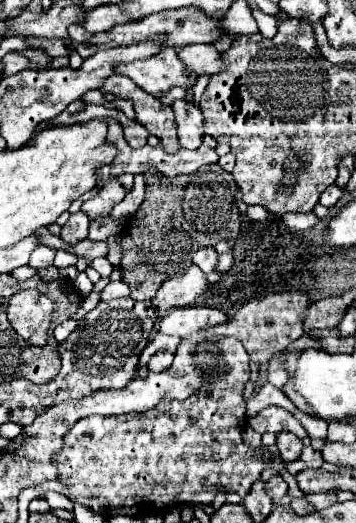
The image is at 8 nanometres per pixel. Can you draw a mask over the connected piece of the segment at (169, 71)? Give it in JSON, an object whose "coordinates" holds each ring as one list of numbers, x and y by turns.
{"coordinates":[[163,48,161,54,149,56,145,60,135,60,129,64,117,64,115,66,117,74,123,74,131,78,141,90,147,94,159,96,161,92,169,90,171,86,187,86,187,100,193,102,191,98,191,88,197,82,195,74,189,74,183,66,183,62,177,58,175,48]]}

